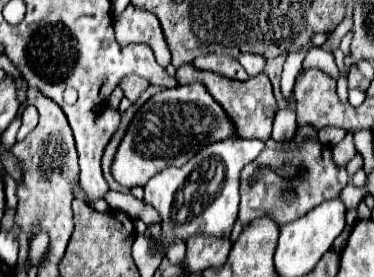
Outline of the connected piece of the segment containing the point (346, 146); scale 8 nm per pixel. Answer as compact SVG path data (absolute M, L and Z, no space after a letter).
M351 134L345 136L343 142L339 142L337 146L333 146L333 162L337 162L337 166L347 166L347 162L357 154L355 146L353 146L353 138Z

